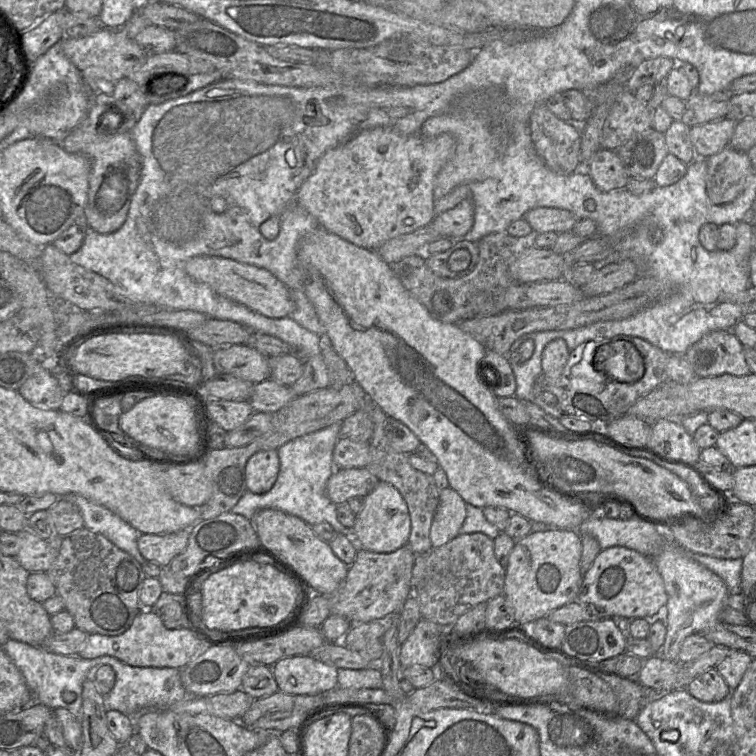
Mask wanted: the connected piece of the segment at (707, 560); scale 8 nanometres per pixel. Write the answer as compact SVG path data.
M689 553L690 557L717 574L726 584L729 593L741 593L741 572L743 558L725 559L699 553Z

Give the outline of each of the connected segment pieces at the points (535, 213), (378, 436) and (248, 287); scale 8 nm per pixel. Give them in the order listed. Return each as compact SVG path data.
M538 207L522 217L537 234L545 232L568 232L579 219L570 211L560 208Z
M367 398L361 409L365 411L373 423L373 434L370 443L370 461L365 468L375 475L379 481L394 486L405 500L411 519L411 530L407 546L414 554L428 553L432 549L430 528L439 503L440 490L437 488L433 475L417 470L409 463L409 454L393 449L385 434L388 416L373 400Z
M195 256L186 263L187 274L208 284L219 295L269 318L283 318L293 310L288 288L268 270L218 256Z

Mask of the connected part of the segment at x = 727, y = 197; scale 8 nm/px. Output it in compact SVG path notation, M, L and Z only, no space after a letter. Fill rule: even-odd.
M727 146L708 157L706 192L715 205L732 202L744 190L752 163L746 152Z

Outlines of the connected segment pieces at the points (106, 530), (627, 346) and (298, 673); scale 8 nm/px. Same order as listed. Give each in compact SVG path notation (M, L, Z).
M68 493L57 496L78 506L85 528L103 535L118 548L132 555L141 565L146 562L138 550L137 541L140 533L129 523L110 509L92 502L80 494Z
M622 340L601 345L595 353L593 364L596 370L619 382L635 382L645 371L644 360L635 346Z
M311 655L282 658L271 669L278 690L286 694L315 695L338 687L338 668Z

